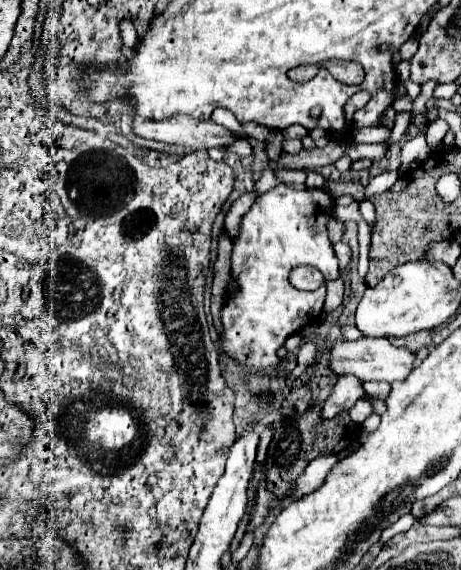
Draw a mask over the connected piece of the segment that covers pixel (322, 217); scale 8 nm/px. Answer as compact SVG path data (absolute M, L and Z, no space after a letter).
M279 183L279 185L273 187L271 191L259 195L259 197L255 199L253 207L249 209L249 213L241 217L241 221L239 221L239 235L237 235L235 241L233 241L233 255L231 255L231 279L237 283L237 287L235 287L235 291L227 293L227 303L223 303L223 307L221 307L223 333L219 333L219 347L221 347L221 351L223 351L229 359L233 359L233 361L235 361L239 367L243 367L245 371L259 371L259 373L269 375L269 377L281 377L281 375L285 375L285 371L287 371L287 369L285 369L285 363L287 363L287 361L285 361L283 357L279 357L277 351L285 345L285 341L287 341L293 333L299 333L301 327L315 323L315 321L319 319L319 315L323 313L325 285L321 285L321 287L315 289L315 291L301 291L301 289L297 289L295 285L291 285L289 273L291 273L295 267L299 267L299 265L311 265L311 267L317 267L317 269L323 273L325 281L337 279L337 275L339 275L339 265L337 265L337 257L335 257L335 251L333 251L333 243L329 241L329 233L327 233L327 223L329 223L329 219L333 217L333 209L335 209L335 199L333 199L333 195L331 195L329 191L325 191L325 189L303 189L303 191L295 191L295 189L287 187L285 183Z

